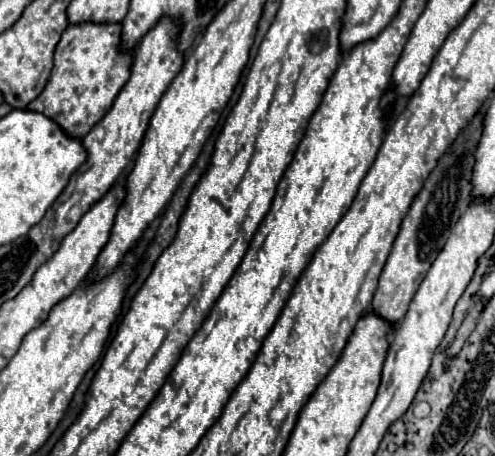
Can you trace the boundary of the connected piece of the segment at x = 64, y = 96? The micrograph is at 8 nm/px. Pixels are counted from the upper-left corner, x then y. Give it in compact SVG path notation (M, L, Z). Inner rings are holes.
M119 23L69 25L55 47L51 77L41 95L31 101L27 109L43 113L55 121L67 137L83 139L85 133L89 133L89 129L109 111L117 93L129 79L133 55L119 51L119 41Z

